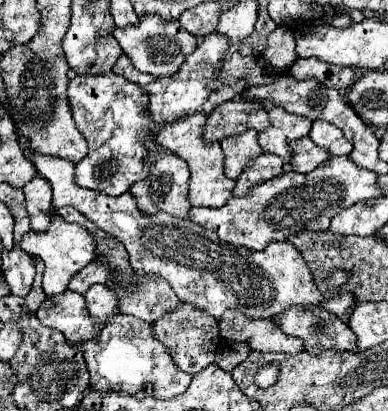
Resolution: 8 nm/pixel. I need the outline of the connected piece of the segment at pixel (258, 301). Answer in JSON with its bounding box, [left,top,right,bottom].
[19,133,353,319]

